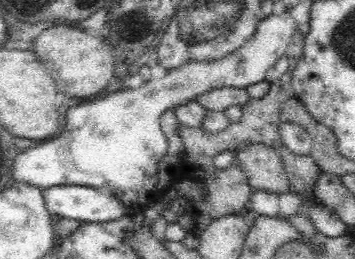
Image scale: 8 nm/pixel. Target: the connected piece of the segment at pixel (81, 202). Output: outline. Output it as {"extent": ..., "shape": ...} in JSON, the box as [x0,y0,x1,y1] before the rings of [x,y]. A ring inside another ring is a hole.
{"extent":[42,186,131,223],"shape":[[[52,186],[42,189],[42,195],[52,217],[58,215],[76,221],[105,223],[131,213],[131,207],[106,189]]]}

